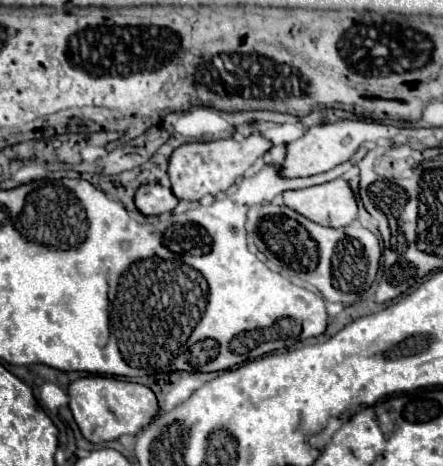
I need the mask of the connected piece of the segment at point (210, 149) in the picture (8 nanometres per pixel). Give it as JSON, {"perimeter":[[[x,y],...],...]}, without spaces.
{"perimeter":[[[251,135],[243,141],[235,139],[217,139],[217,141],[195,141],[179,145],[171,157],[169,157],[169,179],[171,179],[171,191],[177,199],[185,201],[199,201],[205,195],[217,195],[227,191],[237,177],[243,177],[243,173],[267,151],[271,149],[271,141],[267,141],[261,135]]]}

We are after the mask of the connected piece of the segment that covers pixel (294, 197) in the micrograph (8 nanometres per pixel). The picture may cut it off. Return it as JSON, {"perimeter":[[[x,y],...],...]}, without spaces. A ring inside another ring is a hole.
{"perimeter":[[[335,179],[307,189],[285,191],[283,199],[287,207],[323,227],[341,229],[359,217],[355,193],[345,179]]]}

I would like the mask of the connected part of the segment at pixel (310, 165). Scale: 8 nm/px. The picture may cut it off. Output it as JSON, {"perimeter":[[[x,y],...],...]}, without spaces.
{"perimeter":[[[337,121],[337,123],[315,125],[301,139],[287,145],[287,155],[279,167],[279,175],[281,177],[311,177],[317,173],[325,173],[349,161],[361,143],[379,141],[379,139],[389,139],[385,125],[367,123],[367,121]]]}

